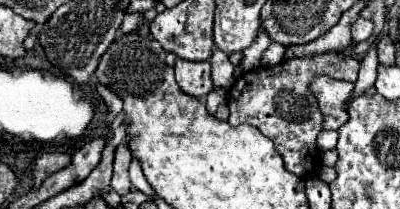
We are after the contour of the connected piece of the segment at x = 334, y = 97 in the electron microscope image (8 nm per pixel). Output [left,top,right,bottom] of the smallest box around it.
[312,76,354,130]

